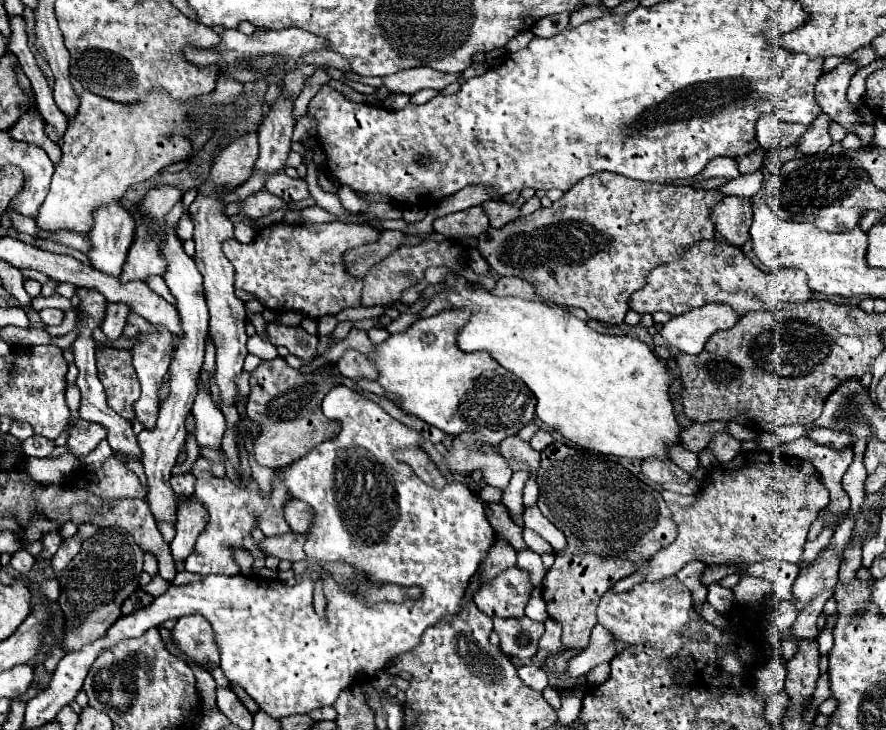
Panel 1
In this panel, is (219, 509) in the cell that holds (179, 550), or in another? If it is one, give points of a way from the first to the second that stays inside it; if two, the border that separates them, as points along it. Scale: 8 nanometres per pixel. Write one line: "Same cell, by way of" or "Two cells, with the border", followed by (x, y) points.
Two cells, with the border (185, 561), (188, 555), (194, 551), (196, 539), (198, 539), (200, 533), (204, 531), (209, 523), (208, 510), (202, 502), (199, 502), (193, 496)

